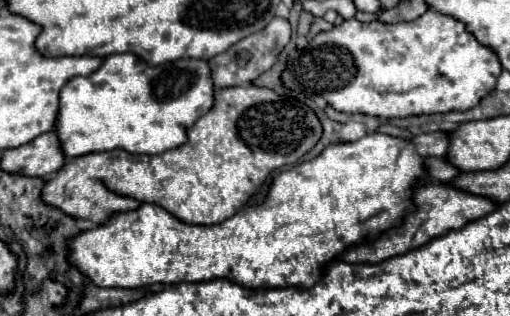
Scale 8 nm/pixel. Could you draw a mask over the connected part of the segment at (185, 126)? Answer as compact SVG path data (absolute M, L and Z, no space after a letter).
M134 53L108 55L98 71L88 77L74 77L60 95L62 113L58 113L56 133L66 157L80 157L98 151L126 149L136 155L158 155L188 141L188 129L214 107L214 81L206 59L178 59L158 67L148 65Z

